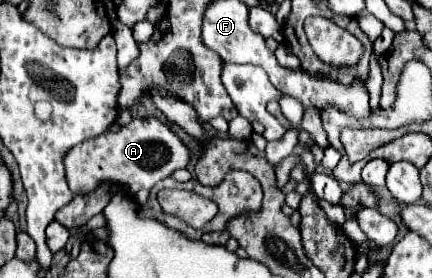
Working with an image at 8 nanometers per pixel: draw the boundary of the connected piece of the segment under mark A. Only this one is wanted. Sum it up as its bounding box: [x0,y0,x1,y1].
[65,116,189,194]

